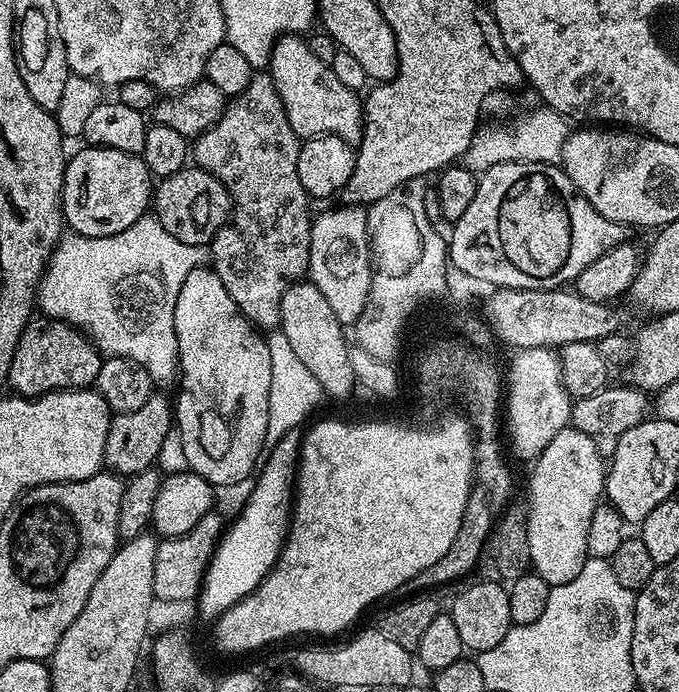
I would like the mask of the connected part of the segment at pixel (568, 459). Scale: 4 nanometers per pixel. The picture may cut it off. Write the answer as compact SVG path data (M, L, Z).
M569 426L533 461L526 499L527 545L533 571L549 587L570 582L588 559L590 518L599 507L606 479L606 462L597 444L595 437Z

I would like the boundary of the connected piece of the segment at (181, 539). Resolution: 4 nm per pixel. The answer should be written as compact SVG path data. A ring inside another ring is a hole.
M211 510L205 514L188 533L164 538L157 543L152 591L157 601L165 600L168 604L180 604L183 600L192 602L197 599L203 586L204 575L207 573L208 563L215 554L216 545L226 529L226 520L223 520L217 512Z

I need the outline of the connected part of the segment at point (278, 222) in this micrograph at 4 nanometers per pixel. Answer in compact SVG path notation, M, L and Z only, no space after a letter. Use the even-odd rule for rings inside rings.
M256 74L253 75L252 81L246 86L246 90L242 90L237 96L231 97L231 99L227 101L224 113L218 118L218 122L216 124L211 124L203 134L195 137L194 143L190 148L195 163L203 168L204 171L210 173L214 178L218 178L218 182L222 182L222 186L226 186L226 190L232 199L230 226L220 228L216 231L215 238L210 241L211 267L218 274L218 278L222 278L222 286L226 286L230 298L234 298L234 302L238 306L240 313L242 313L252 325L260 330L265 330L264 328L273 328L273 330L279 329L280 319L282 318L282 294L286 294L286 290L291 284L305 279L304 271L306 271L307 268L309 271L310 261L313 259L313 217L311 215L308 216L310 197L306 189L302 186L301 180L298 178L298 154L300 153L301 143L301 137L296 136L294 130L290 126L290 118L286 118L286 110L282 106L282 98L278 98L278 90L274 86L271 75Z

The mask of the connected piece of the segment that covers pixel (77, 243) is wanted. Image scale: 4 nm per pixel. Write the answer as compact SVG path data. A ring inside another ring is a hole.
M152 214L138 218L134 226L126 226L126 230L118 234L68 234L56 245L48 260L38 289L38 308L43 315L65 320L73 328L80 329L105 357L126 356L135 364L141 364L157 389L168 390L164 388L177 383L180 367L178 338L174 334L176 295L186 274L201 267L205 260L206 252L201 245L178 242L178 238L165 230Z

